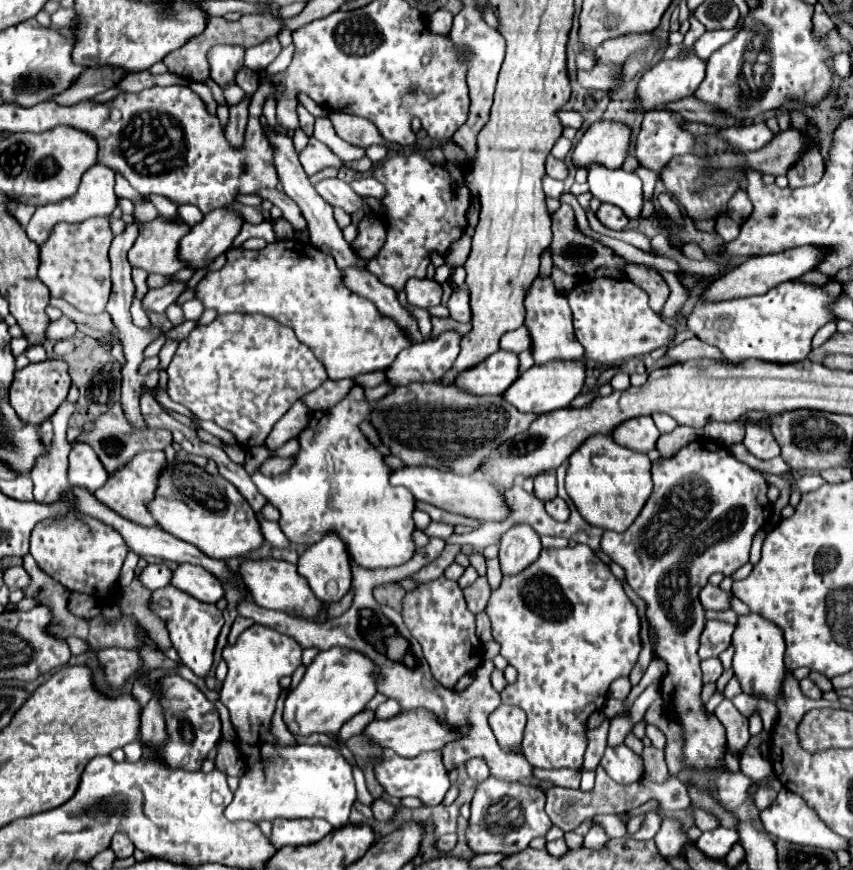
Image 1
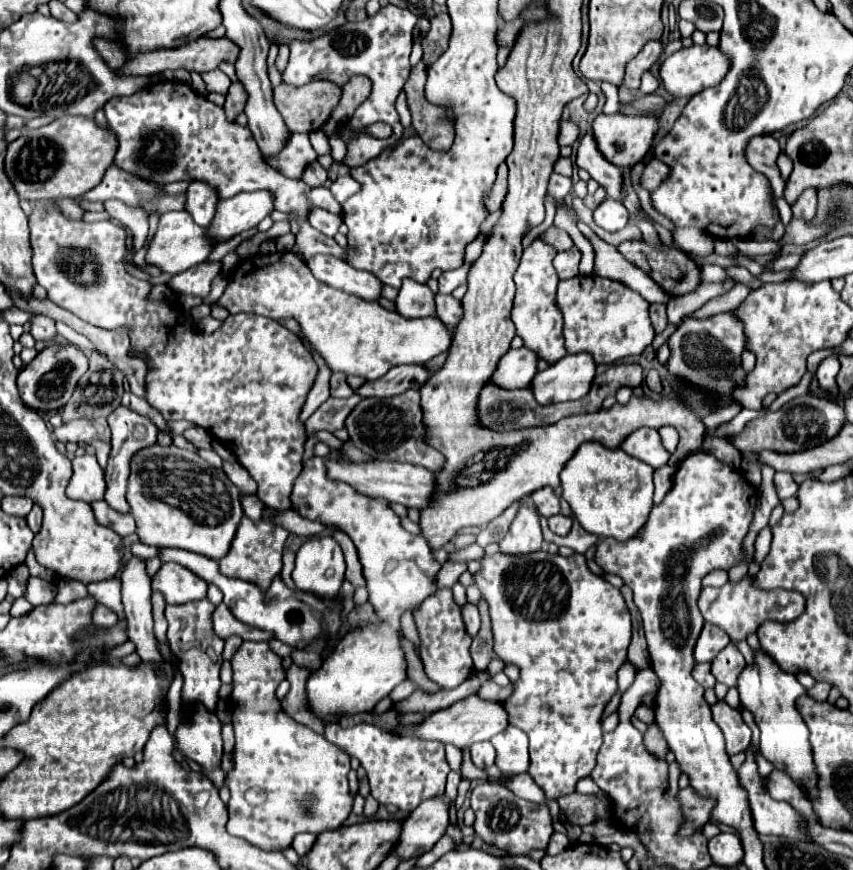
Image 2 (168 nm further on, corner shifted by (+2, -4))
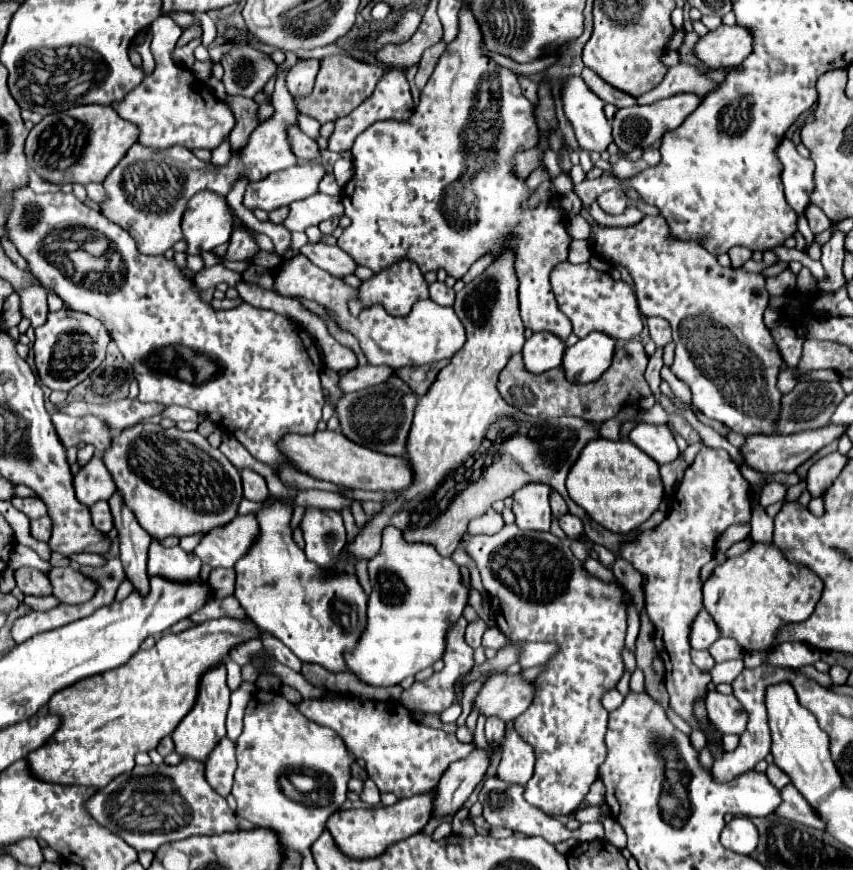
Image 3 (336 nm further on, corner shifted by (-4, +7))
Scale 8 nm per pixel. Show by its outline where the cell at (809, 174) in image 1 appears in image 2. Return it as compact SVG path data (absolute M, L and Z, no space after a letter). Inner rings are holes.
M804 189L804 193L796 199L796 203L792 203L792 213L794 217L802 217L802 219L812 219L816 215L816 189Z

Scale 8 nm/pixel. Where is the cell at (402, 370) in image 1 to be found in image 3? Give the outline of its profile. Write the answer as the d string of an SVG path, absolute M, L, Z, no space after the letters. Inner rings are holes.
M358 366L354 370L348 370L346 374L340 376L340 390L344 394L350 394L350 392L358 392L358 390L364 390L368 386L376 386L384 380L388 380L390 376L394 374L392 368L384 368L384 366Z

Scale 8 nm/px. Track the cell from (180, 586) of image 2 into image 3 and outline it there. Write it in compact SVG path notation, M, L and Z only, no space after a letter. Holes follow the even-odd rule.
M152 538L148 550L148 574L164 576L168 580L200 580L200 558L194 552L184 552L180 546L164 548L160 540Z

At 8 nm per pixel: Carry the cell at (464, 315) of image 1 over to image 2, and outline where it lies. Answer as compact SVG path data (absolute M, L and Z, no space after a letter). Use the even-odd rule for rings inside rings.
M436 295L436 315L442 323L456 327L456 323L462 319L462 303L454 299L452 295Z

